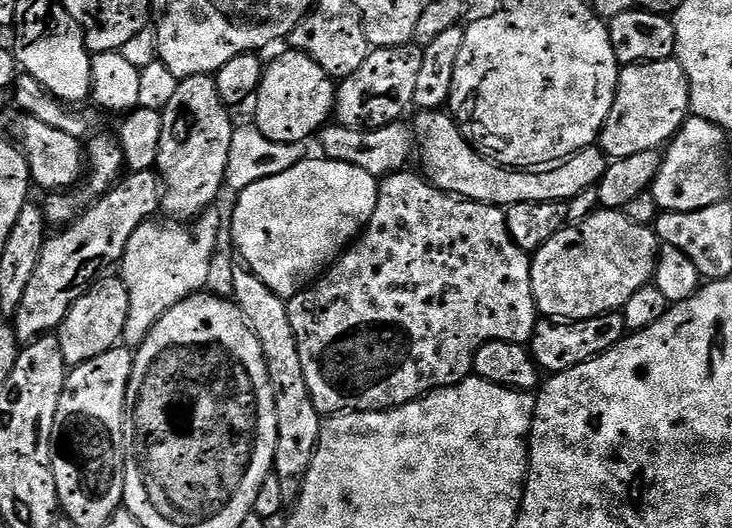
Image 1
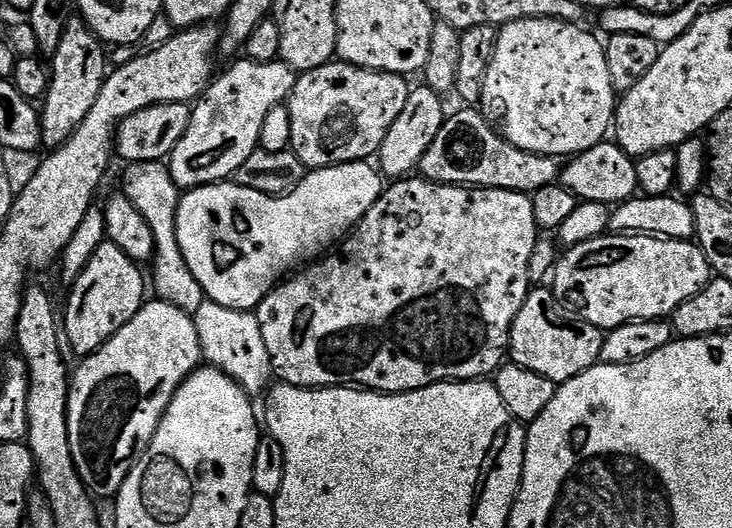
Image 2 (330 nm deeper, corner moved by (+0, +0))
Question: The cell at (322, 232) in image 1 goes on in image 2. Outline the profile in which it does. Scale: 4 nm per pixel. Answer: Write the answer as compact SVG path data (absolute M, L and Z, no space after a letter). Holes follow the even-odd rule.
M368 162L339 164L333 168L317 168L309 171L307 175L305 175L302 183L299 184L293 192L286 192L283 196L267 196L265 192L250 190L246 186L235 182L204 184L201 188L193 188L185 191L183 195L181 195L178 214L176 215L176 237L178 238L178 246L182 250L182 258L186 258L186 266L190 266L190 274L194 274L194 278L198 278L198 282L202 286L202 290L207 299L218 302L222 306L230 306L234 310L251 312L259 308L261 302L268 296L268 293L297 267L297 265L295 266L296 260L300 263L300 266L307 265L309 262L315 261L321 254L327 253L329 249L331 249L328 248L331 244L333 244L333 246L339 245L341 241L351 233L352 229L360 223L364 215L368 213L370 206L374 206L374 202L378 202L378 198L384 193L385 187L386 184L382 179L381 173Z

